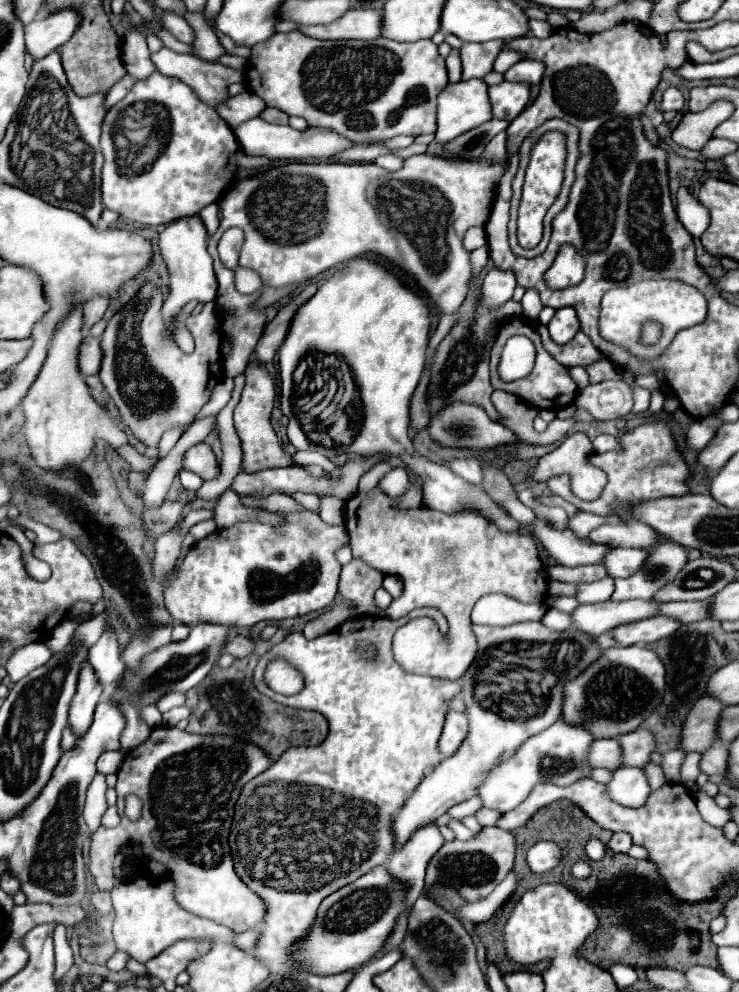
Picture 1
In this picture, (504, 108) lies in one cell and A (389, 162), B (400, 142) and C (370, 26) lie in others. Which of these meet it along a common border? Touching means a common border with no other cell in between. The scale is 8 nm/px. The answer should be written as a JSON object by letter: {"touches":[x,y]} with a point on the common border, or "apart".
{"A":"apart","B":"apart","C":"apart"}

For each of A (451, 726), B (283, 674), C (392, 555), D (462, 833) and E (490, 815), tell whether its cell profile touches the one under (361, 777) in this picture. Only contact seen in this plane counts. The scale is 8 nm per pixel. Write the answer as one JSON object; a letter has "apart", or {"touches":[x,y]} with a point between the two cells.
{"A":{"touches":[441,733]},"B":{"touches":[289,664]},"C":{"touches":[405,623]},"D":"apart","E":"apart"}

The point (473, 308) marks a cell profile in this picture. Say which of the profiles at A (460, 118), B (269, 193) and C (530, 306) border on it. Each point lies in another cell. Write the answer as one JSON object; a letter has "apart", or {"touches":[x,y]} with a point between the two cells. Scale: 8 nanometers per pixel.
{"A":"apart","B":{"touches":[464,298]},"C":{"touches":[521,308]}}

